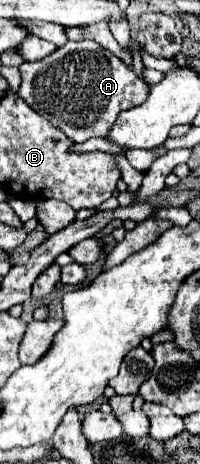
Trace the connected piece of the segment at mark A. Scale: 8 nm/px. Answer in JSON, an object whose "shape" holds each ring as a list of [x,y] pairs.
{"shape":[[[69,41],[43,61],[27,61],[19,69],[23,77],[19,97],[75,143],[83,143],[91,137],[105,137],[117,115],[145,103],[151,91],[129,65],[95,41]]]}

